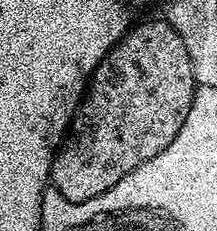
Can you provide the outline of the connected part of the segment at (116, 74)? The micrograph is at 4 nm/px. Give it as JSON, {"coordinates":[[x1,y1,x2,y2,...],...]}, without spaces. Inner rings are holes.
{"coordinates":[[160,20,160,22,137,21,131,30,124,33,122,40,118,44,114,44,114,48,110,48,110,52,100,61,98,68,92,73,84,97,80,99,80,107,76,109,72,123,68,125,68,132,64,136,64,141,60,143,60,149,56,151,56,156,52,159,51,185,58,192,62,192,62,196,66,196,66,200,71,202,94,200,100,194,114,188,114,184,118,184,118,180,122,180,122,176,130,173,135,166,141,166,146,160,158,156,158,152,166,149,170,140,174,140,174,136,178,136,178,132,190,112,190,104,196,95,197,85,194,68,190,64,190,52,186,52,186,44,182,44,182,36,178,36,178,32,174,32,171,24,166,20]]}

